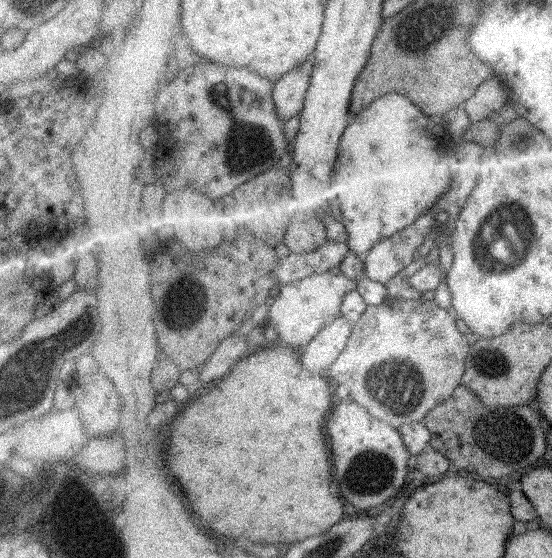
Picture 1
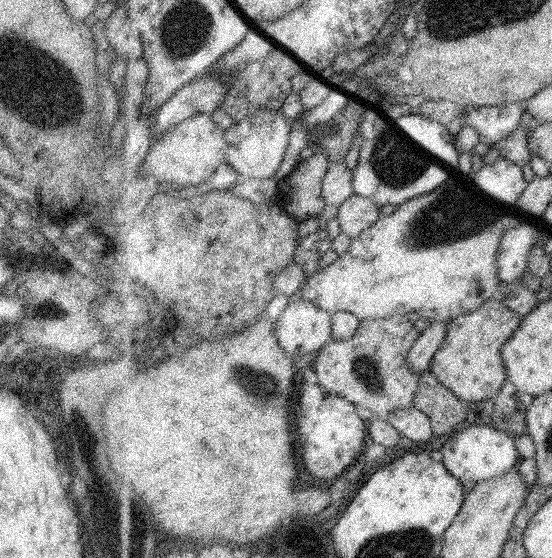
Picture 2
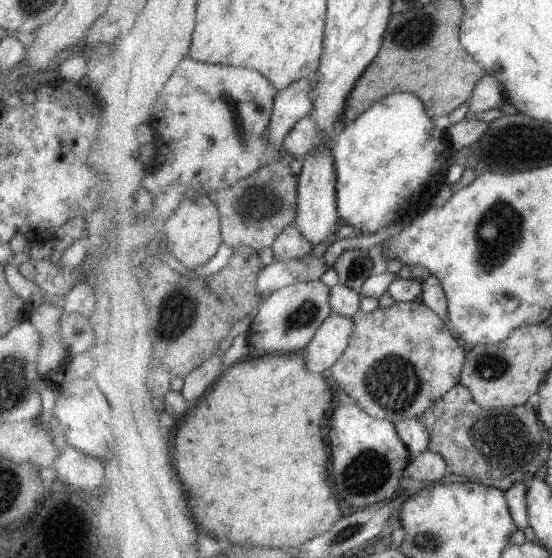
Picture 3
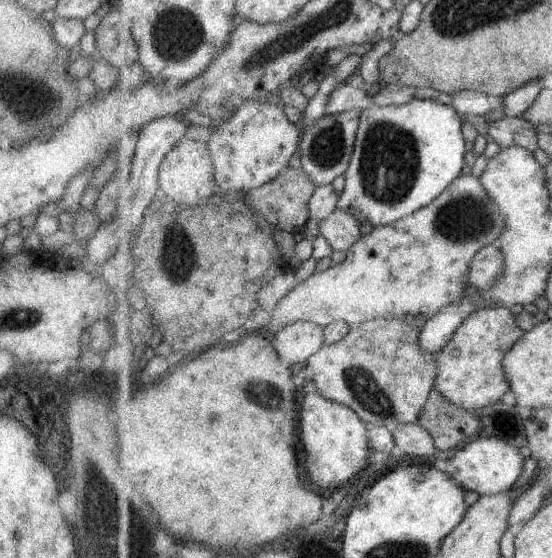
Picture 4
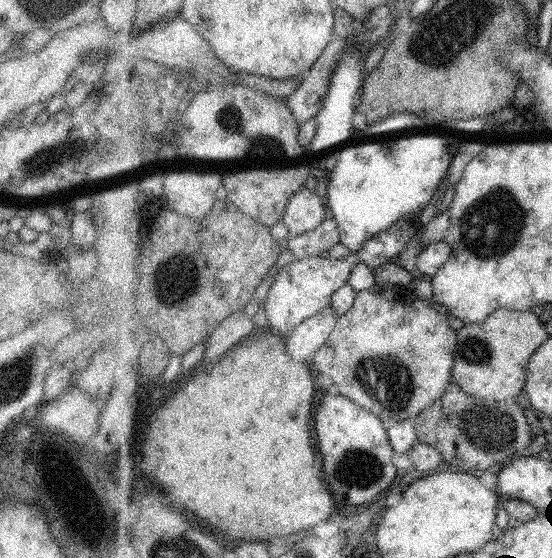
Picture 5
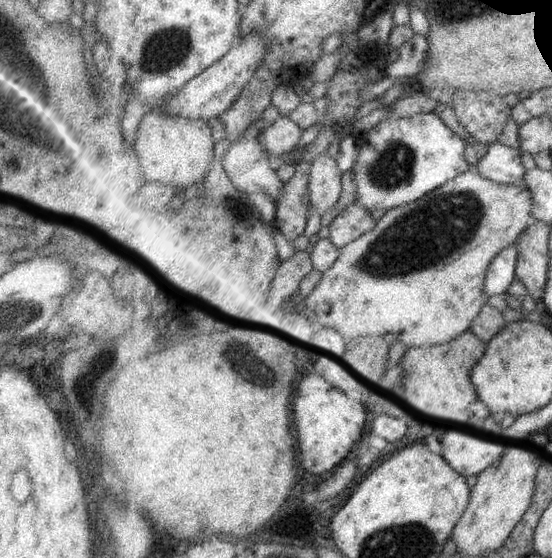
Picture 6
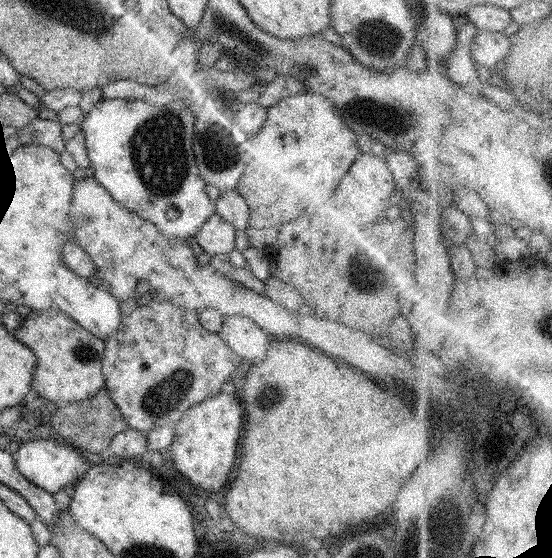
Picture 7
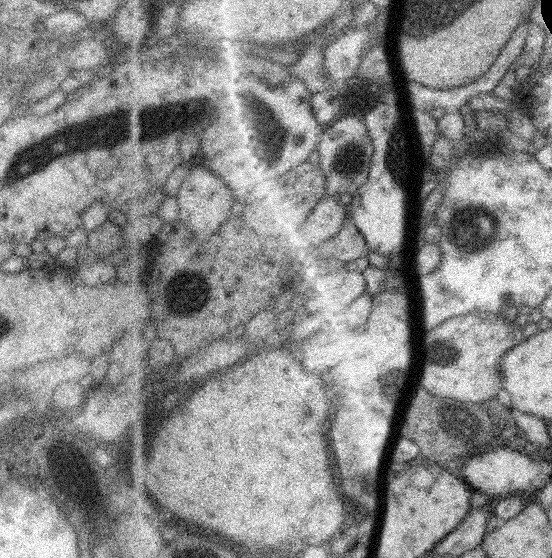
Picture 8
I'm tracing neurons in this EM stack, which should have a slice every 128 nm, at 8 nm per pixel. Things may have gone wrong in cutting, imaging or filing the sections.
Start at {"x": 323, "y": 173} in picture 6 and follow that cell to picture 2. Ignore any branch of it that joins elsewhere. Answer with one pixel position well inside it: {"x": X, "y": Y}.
{"x": 338, "y": 186}

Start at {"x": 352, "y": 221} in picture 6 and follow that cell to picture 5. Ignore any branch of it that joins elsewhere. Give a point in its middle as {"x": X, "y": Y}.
{"x": 321, "y": 240}

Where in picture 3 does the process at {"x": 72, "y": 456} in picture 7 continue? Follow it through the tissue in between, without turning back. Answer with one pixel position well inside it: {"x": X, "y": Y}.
{"x": 546, "y": 519}

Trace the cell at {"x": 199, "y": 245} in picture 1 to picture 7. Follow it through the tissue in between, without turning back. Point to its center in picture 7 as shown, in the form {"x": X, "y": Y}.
{"x": 363, "y": 194}

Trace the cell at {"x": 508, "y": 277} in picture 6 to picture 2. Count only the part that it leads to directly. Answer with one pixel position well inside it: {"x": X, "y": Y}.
{"x": 514, "y": 254}

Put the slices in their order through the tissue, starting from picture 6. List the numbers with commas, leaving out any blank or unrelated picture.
6, 2, 4, 7, 8, 5, 1, 3

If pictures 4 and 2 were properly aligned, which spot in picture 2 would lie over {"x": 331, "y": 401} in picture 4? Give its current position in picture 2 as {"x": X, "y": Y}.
{"x": 336, "y": 394}

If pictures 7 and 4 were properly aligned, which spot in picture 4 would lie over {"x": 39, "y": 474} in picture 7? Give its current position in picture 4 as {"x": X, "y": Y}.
{"x": 507, "y": 479}

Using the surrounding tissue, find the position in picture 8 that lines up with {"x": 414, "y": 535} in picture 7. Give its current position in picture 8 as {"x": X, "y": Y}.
{"x": 148, "y": 546}

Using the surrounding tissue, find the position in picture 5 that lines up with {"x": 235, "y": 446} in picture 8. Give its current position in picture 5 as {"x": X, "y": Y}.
{"x": 220, "y": 431}

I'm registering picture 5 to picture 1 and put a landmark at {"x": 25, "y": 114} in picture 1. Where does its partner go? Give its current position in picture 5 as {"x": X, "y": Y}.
{"x": 33, "y": 132}

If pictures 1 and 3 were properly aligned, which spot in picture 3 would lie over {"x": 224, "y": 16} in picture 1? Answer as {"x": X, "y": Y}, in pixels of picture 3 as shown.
{"x": 231, "y": 15}

